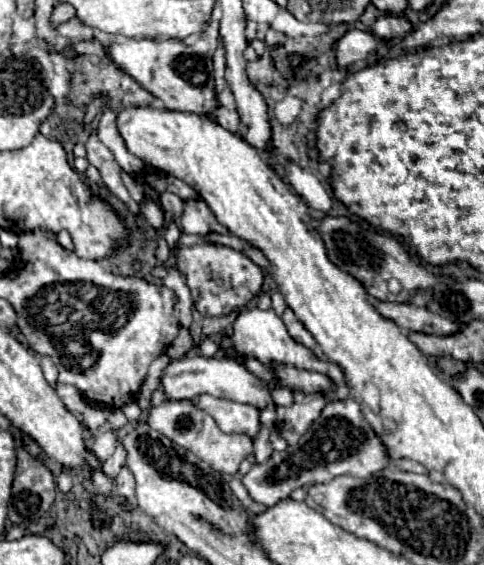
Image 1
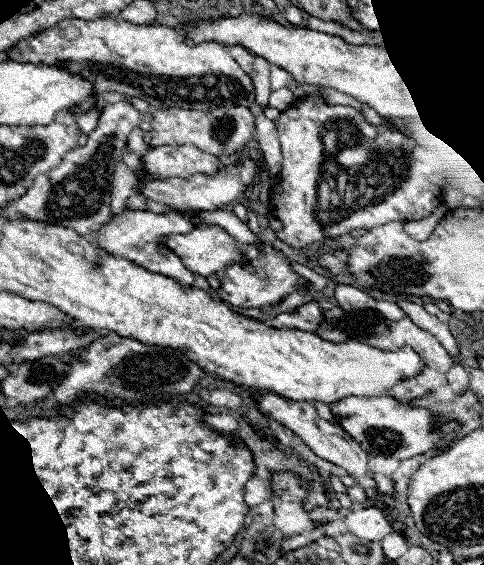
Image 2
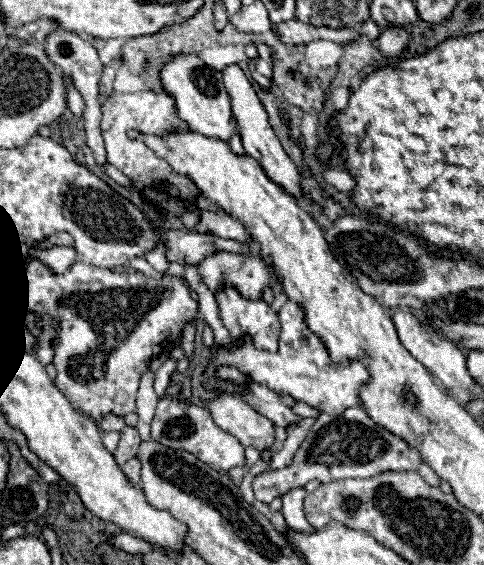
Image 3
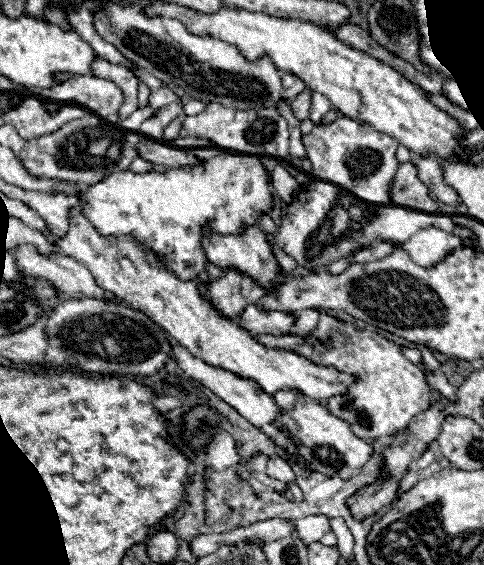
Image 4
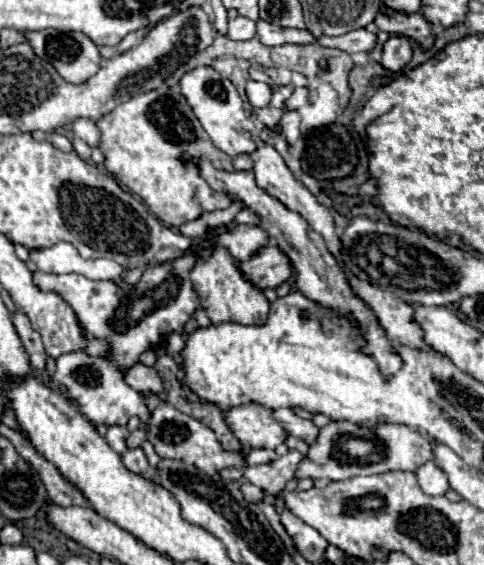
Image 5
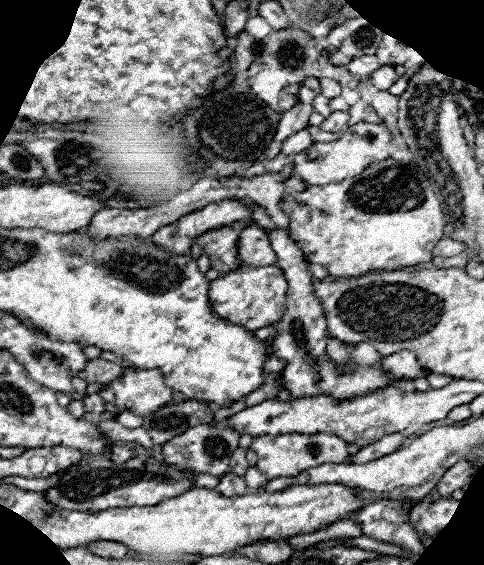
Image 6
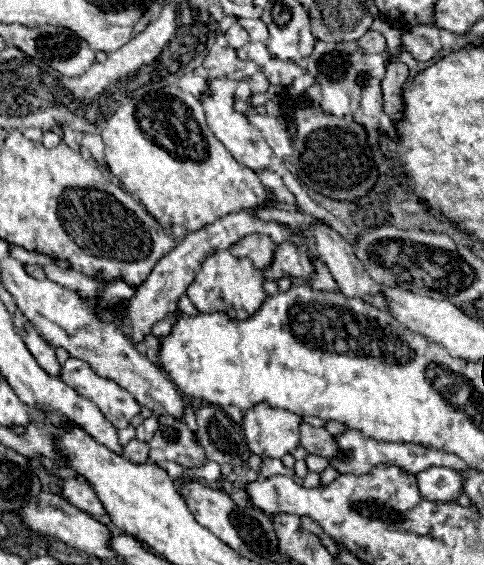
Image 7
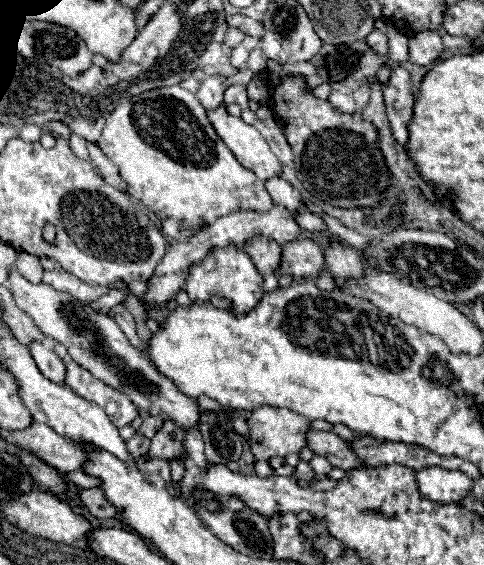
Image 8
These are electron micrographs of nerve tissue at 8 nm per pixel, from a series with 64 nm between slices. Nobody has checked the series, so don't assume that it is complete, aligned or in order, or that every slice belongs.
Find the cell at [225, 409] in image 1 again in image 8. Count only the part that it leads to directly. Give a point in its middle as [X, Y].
[273, 431]

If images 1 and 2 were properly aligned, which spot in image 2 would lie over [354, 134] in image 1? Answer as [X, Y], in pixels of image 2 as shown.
[220, 467]

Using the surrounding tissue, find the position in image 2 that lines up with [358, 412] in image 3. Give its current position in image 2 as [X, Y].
[77, 229]

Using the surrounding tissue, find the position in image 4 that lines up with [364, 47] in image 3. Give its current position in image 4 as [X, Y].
[192, 539]

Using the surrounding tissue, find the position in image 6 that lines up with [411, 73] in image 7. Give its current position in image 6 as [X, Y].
[218, 14]

